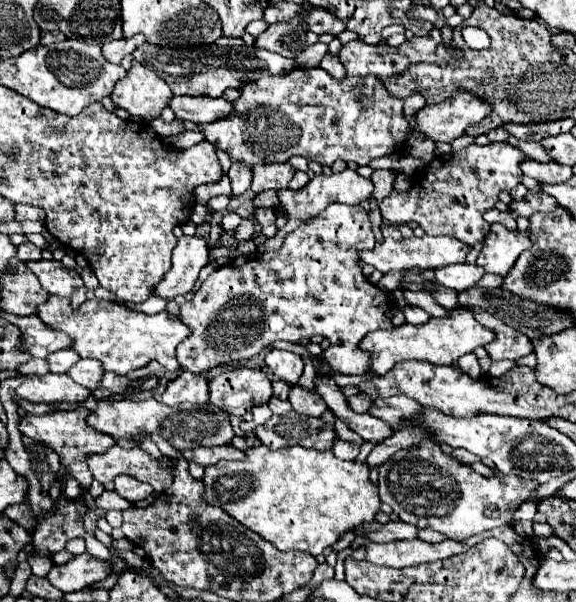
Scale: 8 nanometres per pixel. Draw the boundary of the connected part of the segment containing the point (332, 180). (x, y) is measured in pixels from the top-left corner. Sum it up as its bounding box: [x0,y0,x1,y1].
[257,169,373,252]

